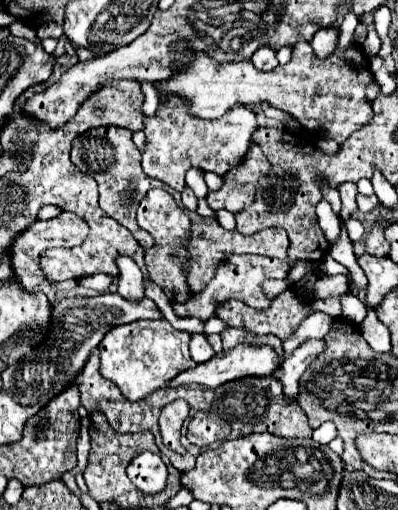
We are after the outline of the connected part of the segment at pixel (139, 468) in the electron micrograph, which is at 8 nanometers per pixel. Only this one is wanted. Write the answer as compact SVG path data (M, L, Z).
M149 451L133 459L133 463L127 467L127 475L143 493L163 491L167 485L167 467L163 459Z

